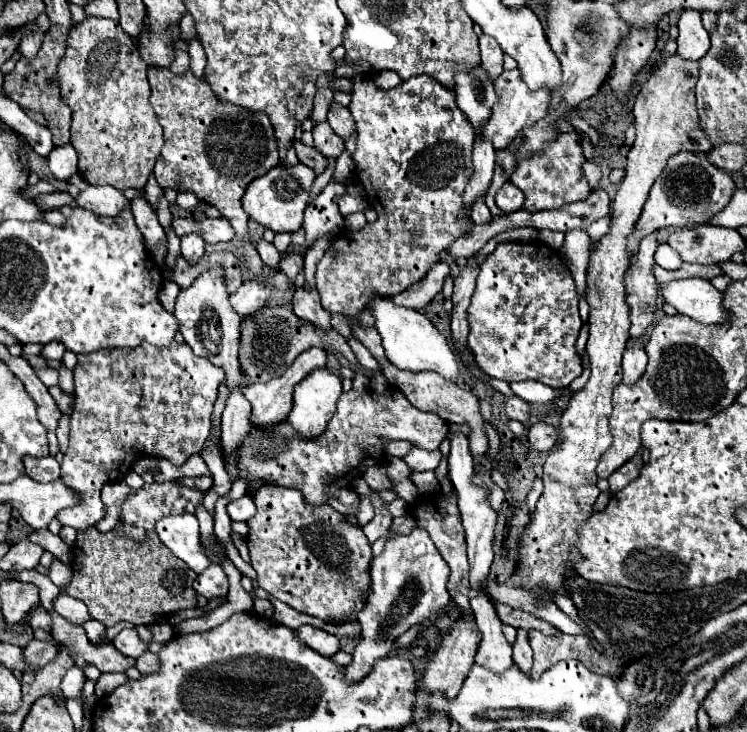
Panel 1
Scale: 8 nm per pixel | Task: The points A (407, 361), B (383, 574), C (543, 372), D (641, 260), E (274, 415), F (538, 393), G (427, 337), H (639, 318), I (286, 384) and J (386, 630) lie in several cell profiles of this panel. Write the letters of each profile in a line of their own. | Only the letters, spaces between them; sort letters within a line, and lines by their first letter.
A G
B J
C
D H
E I
F

